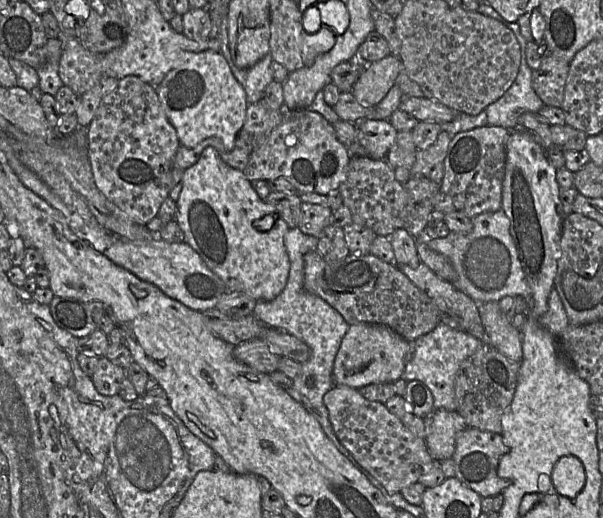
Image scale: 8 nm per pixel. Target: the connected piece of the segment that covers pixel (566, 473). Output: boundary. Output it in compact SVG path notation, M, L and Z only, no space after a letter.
M574 455L561 457L554 465L551 478L557 492L568 498L575 498L586 484L583 463Z

